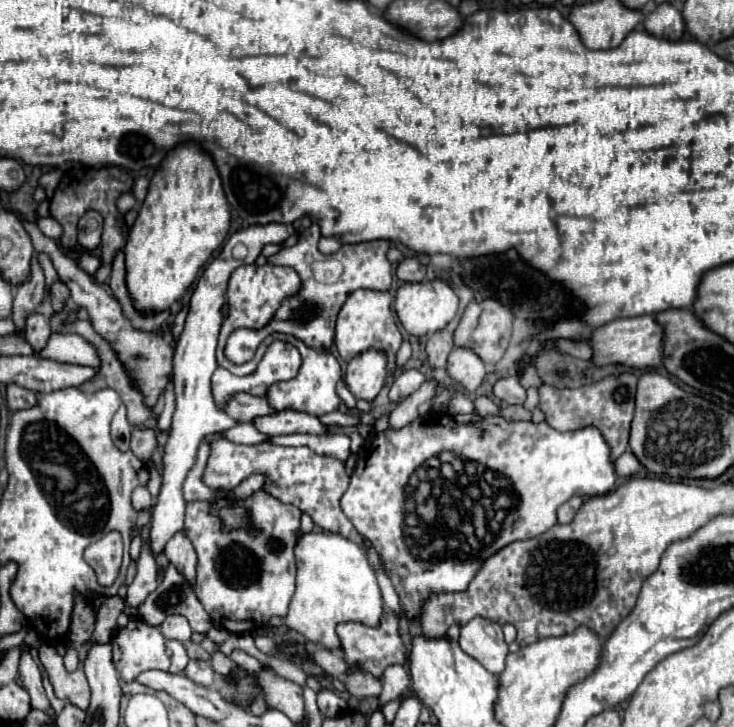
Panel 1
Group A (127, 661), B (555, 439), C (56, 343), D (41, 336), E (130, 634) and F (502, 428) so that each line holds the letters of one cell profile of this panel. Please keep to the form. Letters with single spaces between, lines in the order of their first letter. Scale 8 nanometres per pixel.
A E
B F
C
D

